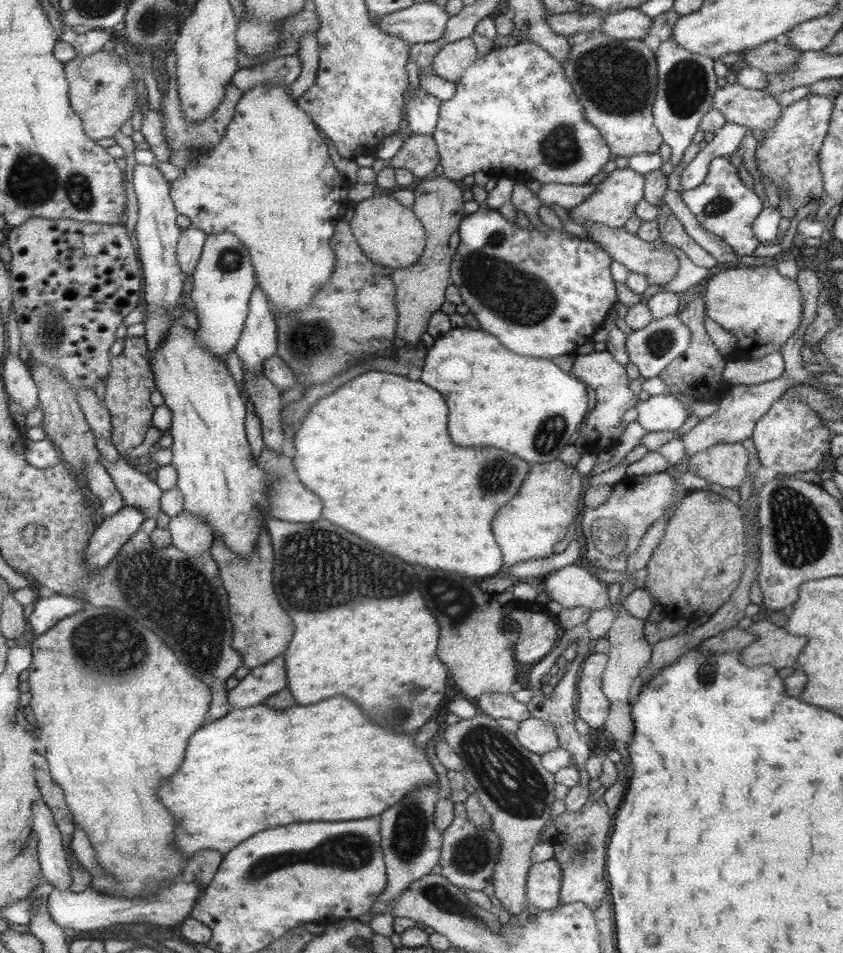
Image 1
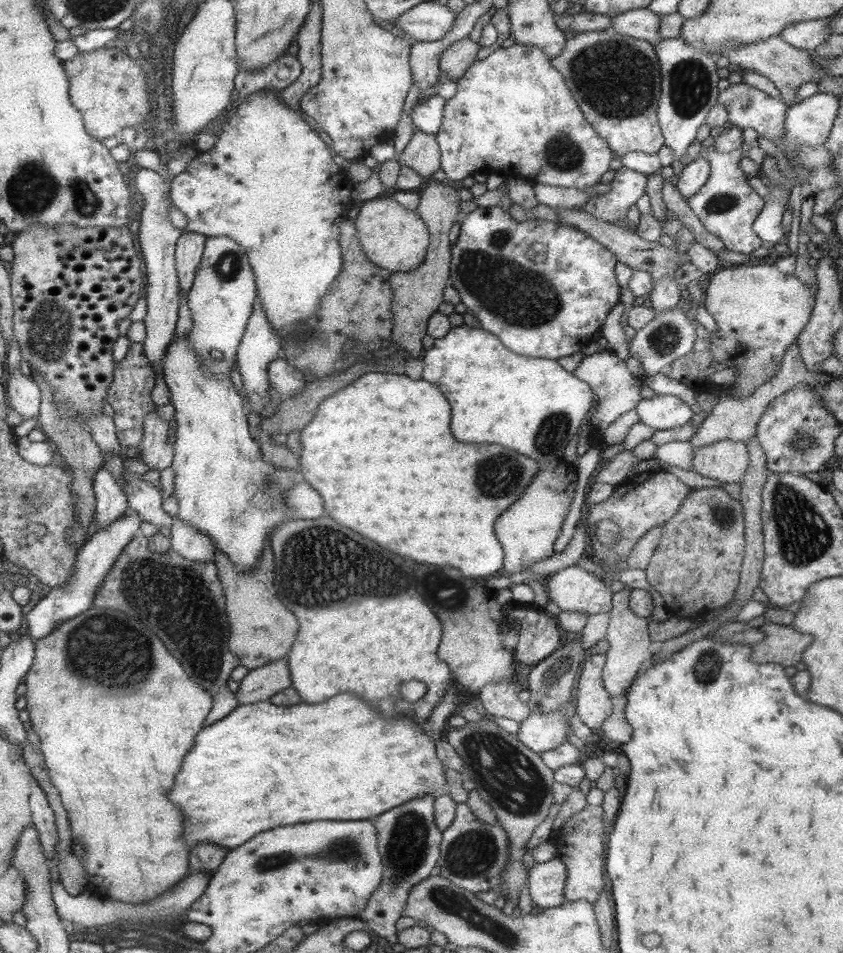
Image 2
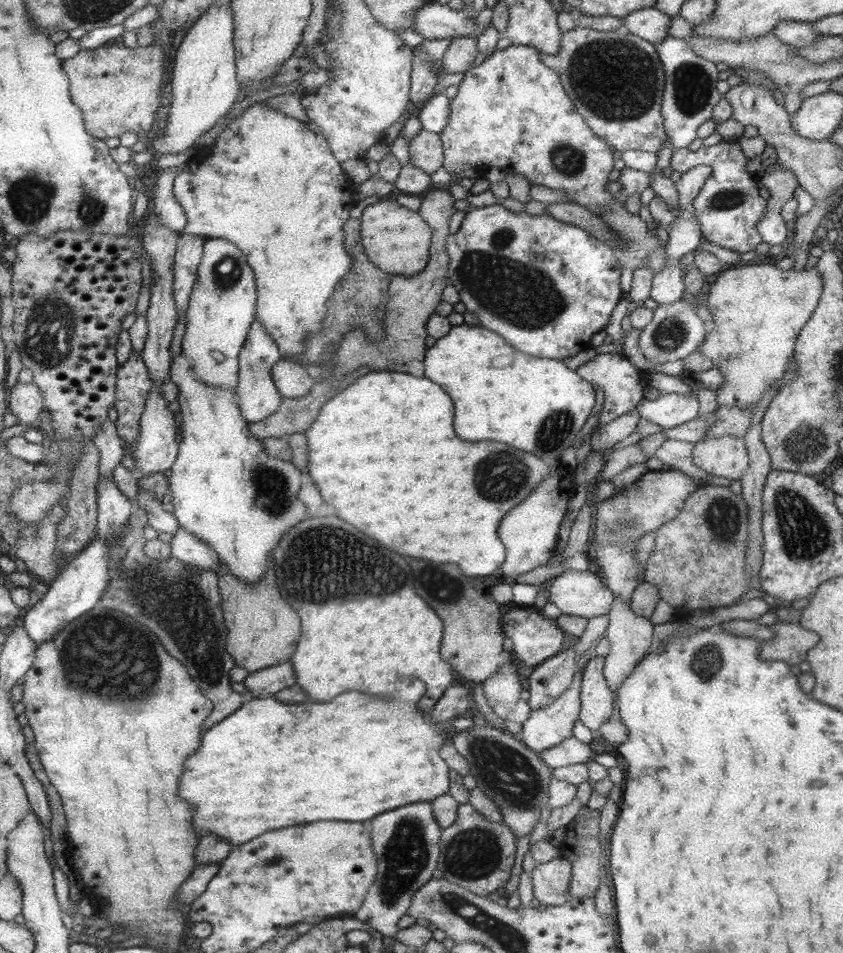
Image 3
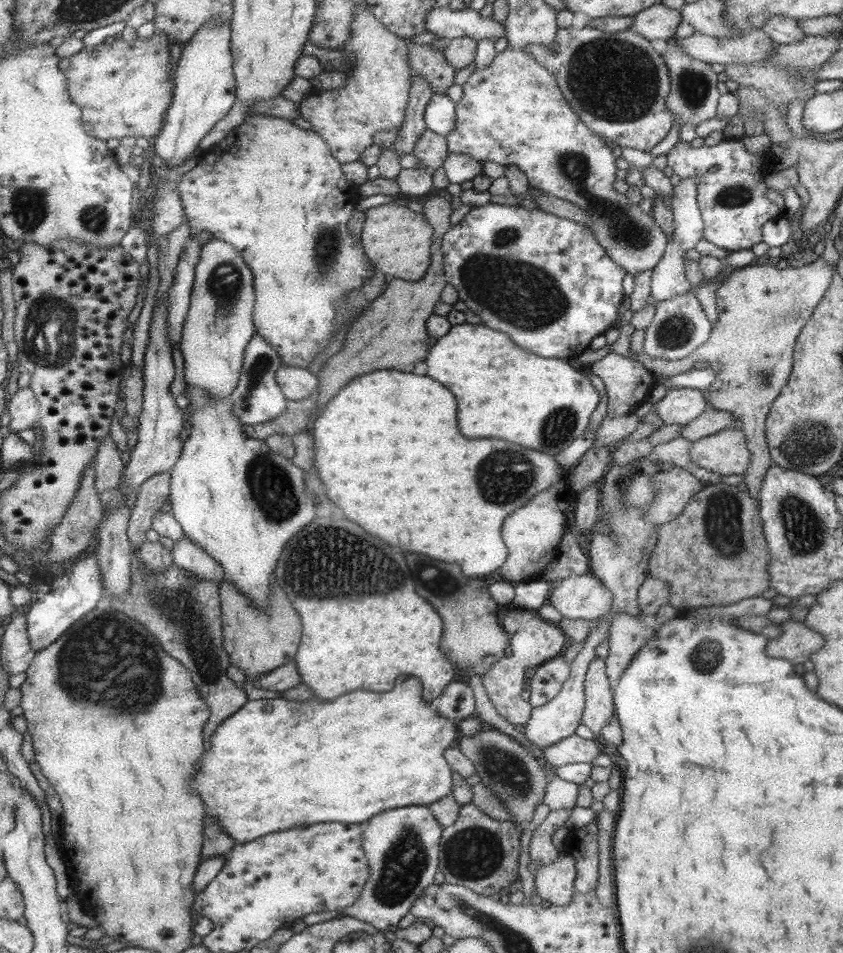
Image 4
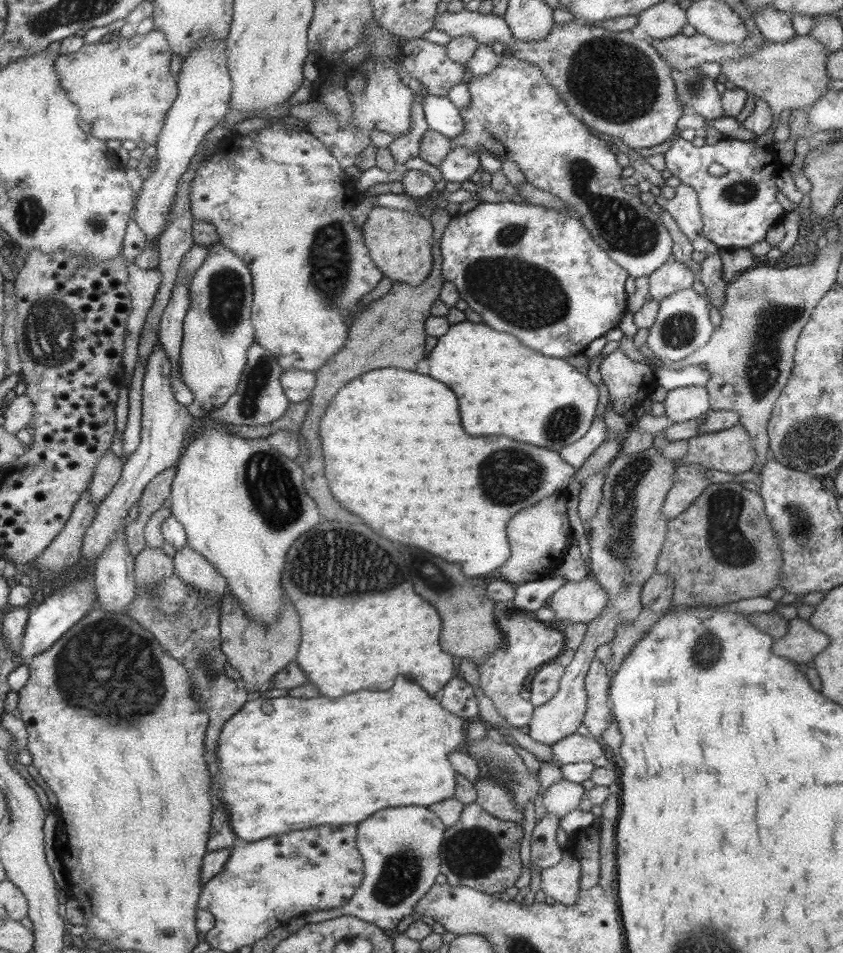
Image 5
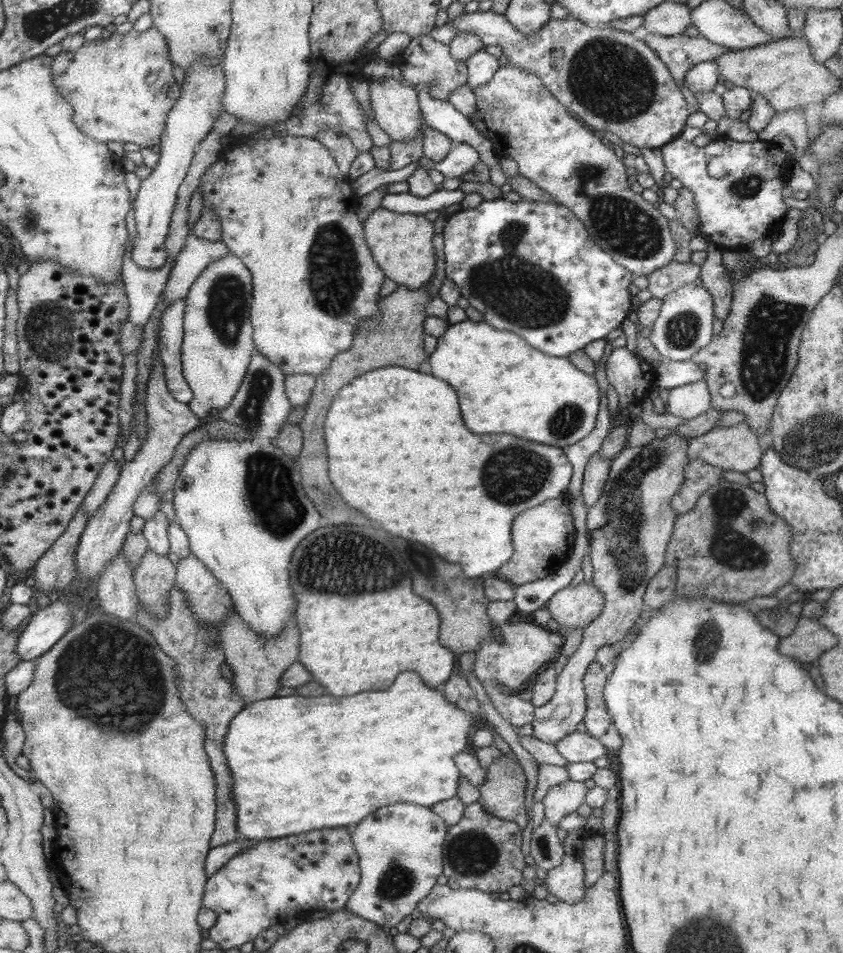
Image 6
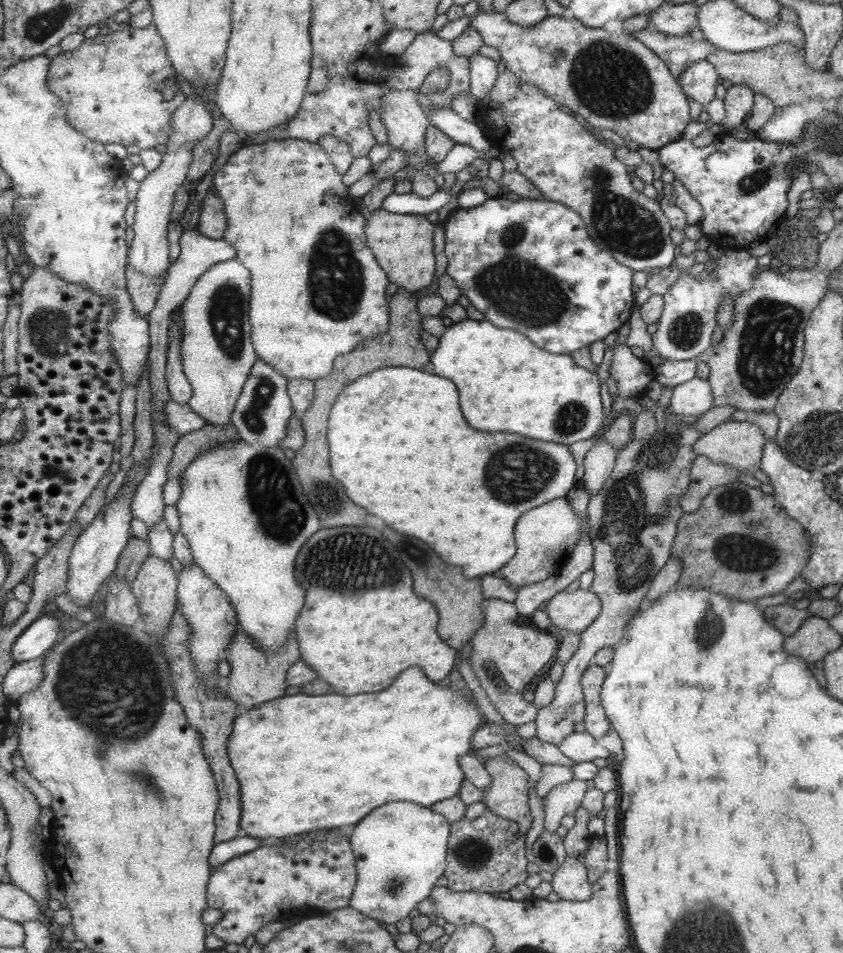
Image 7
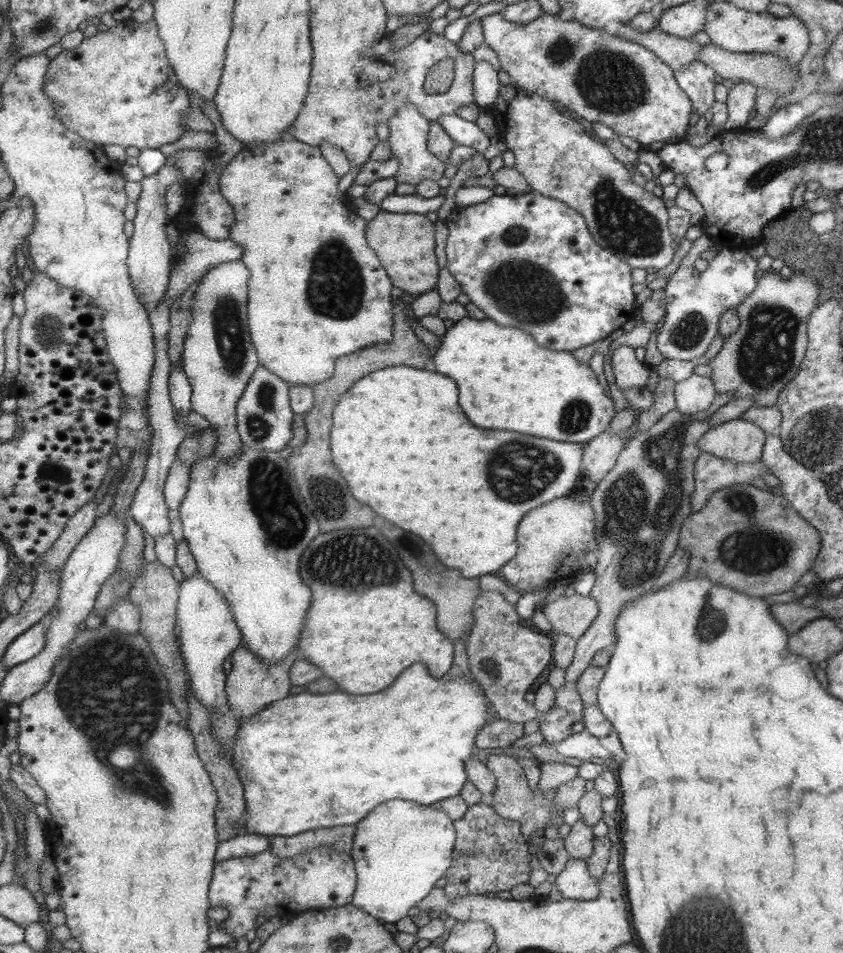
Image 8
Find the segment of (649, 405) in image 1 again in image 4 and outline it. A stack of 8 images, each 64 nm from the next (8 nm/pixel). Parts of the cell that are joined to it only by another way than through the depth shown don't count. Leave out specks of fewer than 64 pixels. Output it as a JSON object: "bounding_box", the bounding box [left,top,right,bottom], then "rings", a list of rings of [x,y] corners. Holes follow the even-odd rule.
{"bounding_box":[633,388,706,425],"rings":[[[678,388],[667,391],[665,396],[655,403],[643,400],[633,410],[633,413],[640,419],[652,410],[665,425],[685,425],[695,420],[706,406],[702,391]]]}

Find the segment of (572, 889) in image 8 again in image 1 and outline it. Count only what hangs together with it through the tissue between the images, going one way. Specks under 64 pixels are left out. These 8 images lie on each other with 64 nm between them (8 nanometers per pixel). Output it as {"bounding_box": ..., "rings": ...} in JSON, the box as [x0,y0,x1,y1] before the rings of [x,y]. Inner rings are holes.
{"bounding_box":[528,859,561,911],"rings":[[[556,859],[533,863],[528,874],[529,904],[539,911],[551,910],[560,904],[561,869]]]}

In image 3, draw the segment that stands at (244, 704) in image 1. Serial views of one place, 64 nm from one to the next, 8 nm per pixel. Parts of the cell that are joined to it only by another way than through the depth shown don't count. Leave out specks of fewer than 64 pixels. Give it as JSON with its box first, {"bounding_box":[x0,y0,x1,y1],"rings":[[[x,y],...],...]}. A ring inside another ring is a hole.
{"bounding_box":[243,661,296,699],"rings":[[[289,661],[248,673],[244,679],[243,684],[254,699],[271,697],[296,682]]]}

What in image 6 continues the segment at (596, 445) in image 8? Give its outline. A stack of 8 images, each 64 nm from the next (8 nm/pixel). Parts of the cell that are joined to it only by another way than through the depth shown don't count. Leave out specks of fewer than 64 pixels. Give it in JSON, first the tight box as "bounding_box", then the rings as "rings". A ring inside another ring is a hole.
{"bounding_box":[581,451,609,510],"rings":[[[595,451],[587,460],[582,475],[581,499],[585,510],[593,505],[601,495],[603,485],[609,472],[609,459],[601,457],[599,451]]]}

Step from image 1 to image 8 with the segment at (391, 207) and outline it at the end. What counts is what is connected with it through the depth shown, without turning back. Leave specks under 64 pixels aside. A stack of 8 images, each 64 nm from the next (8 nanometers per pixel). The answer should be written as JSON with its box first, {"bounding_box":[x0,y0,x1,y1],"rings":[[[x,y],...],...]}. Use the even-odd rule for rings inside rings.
{"bounding_box":[364,211,439,295],"rings":[[[380,211],[367,222],[364,231],[368,245],[377,250],[377,258],[381,258],[381,266],[385,266],[395,288],[420,295],[435,288],[439,268],[433,256],[433,224],[425,215]]]}

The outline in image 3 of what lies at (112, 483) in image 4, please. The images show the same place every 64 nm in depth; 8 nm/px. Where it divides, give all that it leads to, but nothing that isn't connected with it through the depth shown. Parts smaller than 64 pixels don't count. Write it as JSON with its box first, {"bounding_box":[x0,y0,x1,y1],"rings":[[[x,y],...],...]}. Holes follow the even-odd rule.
{"bounding_box":[95,418,129,478],"rings":[[[107,418],[101,428],[97,430],[95,440],[97,448],[101,453],[101,476],[112,478],[115,468],[121,464],[123,455],[127,454],[129,447],[124,447],[121,444],[116,422],[112,422]]]}

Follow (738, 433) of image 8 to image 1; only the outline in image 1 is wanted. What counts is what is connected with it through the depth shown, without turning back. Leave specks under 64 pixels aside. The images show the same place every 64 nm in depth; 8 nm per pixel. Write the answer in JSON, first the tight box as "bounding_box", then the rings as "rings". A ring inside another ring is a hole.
{"bounding_box":[686,442,748,488],"rings":[[[734,442],[731,444],[719,443],[715,444],[701,452],[695,453],[687,462],[686,470],[691,474],[705,479],[709,484],[719,484],[725,488],[739,488],[741,484],[748,482],[748,473],[745,469],[747,466],[747,450],[741,445],[740,442]]]}

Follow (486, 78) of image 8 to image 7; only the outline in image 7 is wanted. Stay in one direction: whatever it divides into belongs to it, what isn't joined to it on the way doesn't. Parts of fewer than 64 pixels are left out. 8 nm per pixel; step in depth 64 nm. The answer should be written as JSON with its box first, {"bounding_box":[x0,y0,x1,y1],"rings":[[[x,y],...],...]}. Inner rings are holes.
{"bounding_box":[469,53,498,102],"rings":[[[476,53],[469,57],[469,94],[477,102],[485,99],[490,90],[493,89],[493,84],[498,78],[497,68],[493,60],[489,60],[487,56],[481,56]]]}

